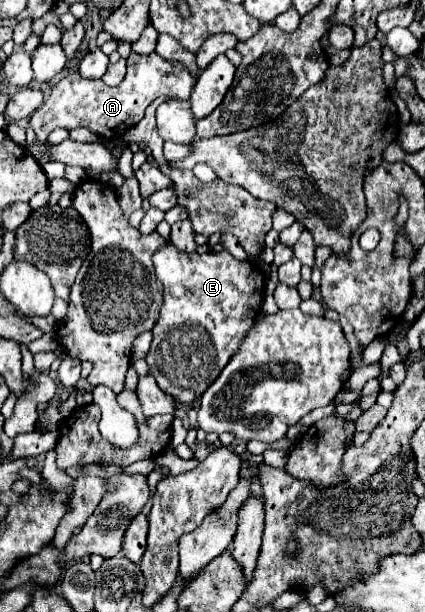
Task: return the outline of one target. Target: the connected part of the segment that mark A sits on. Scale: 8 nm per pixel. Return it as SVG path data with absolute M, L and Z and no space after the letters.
M133 52L133 56L127 58L127 74L119 86L107 86L103 80L89 80L79 72L69 72L53 86L51 96L31 114L29 126L35 130L39 142L47 142L47 136L57 128L73 130L81 126L101 136L101 140L117 140L127 132L127 128L133 128L143 118L145 108L155 98L171 96L189 100L193 86L195 78L183 64L165 60L157 52L151 52L149 56Z

